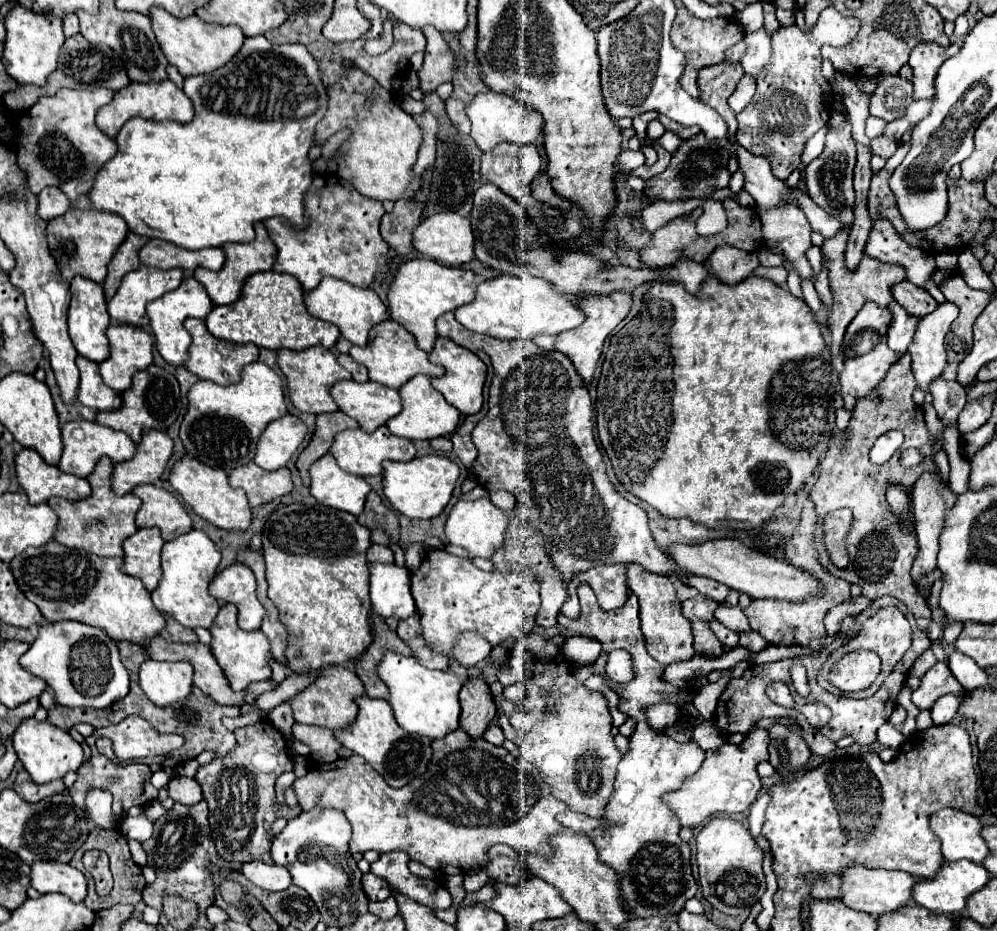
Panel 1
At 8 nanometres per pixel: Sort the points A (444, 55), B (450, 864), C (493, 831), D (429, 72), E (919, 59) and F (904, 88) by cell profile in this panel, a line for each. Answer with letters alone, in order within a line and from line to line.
A D
B C
E
F

